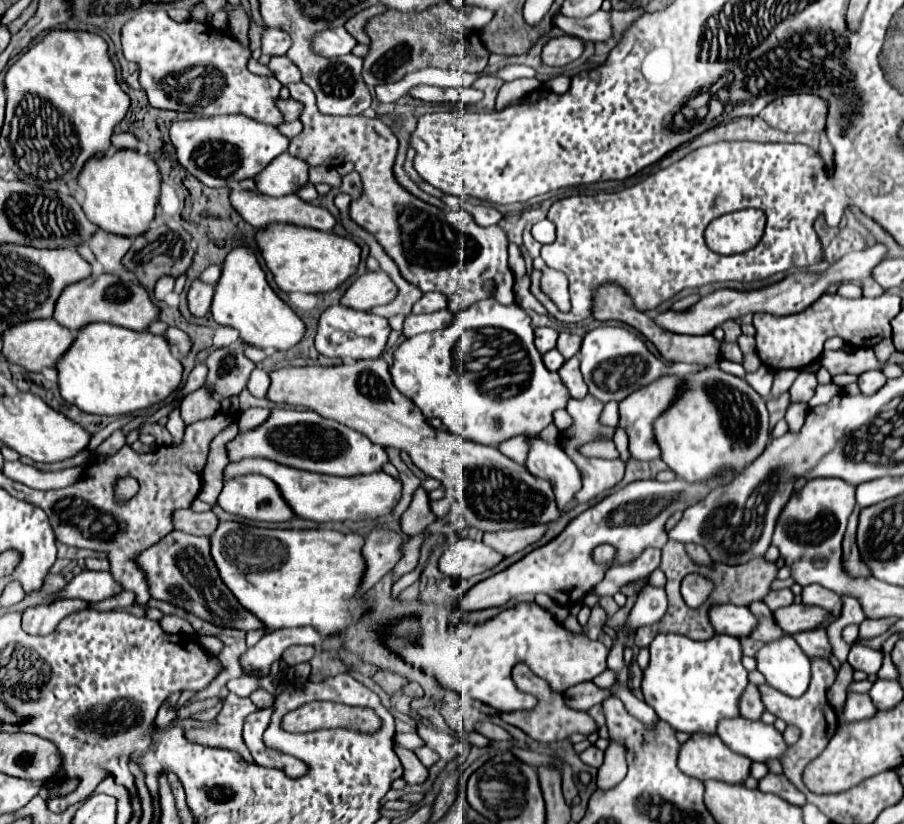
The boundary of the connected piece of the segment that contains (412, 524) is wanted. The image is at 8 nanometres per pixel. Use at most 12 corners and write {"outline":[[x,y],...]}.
{"outline":[[419,485],[401,517],[407,535],[423,533],[437,515]]}

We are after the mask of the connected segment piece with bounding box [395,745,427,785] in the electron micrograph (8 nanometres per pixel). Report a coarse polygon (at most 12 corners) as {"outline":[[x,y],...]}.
{"outline":[[395,745],[409,785],[427,779],[427,767],[413,751]]}

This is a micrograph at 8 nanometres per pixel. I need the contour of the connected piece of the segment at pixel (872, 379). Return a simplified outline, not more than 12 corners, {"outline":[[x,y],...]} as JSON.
{"outline":[[881,371],[859,375],[859,389],[865,395],[877,393],[887,377]]}

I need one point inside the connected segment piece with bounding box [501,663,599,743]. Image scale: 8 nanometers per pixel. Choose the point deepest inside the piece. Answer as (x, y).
(552, 720)

